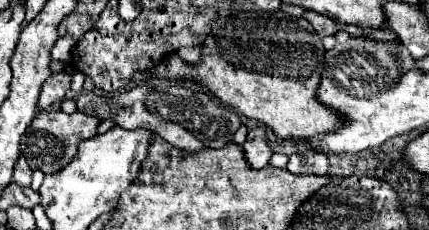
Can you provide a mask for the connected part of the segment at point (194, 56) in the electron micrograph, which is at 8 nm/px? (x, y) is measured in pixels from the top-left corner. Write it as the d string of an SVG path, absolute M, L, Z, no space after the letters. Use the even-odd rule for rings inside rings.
M198 46L198 48L180 48L178 54L180 54L180 58L182 58L186 64L198 66L198 64L200 64L200 56L202 56L202 48L200 48L200 46Z

